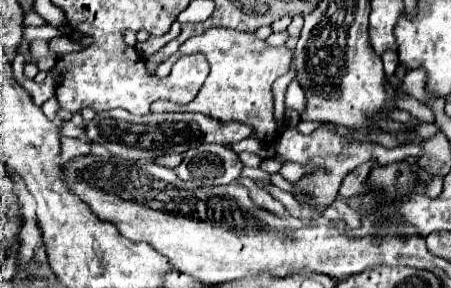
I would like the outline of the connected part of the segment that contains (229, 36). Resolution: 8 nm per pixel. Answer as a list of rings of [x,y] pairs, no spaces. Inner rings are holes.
[[[210,28],[200,36],[192,36],[188,38],[176,54],[172,54],[168,60],[164,60],[158,66],[156,76],[158,78],[166,78],[172,70],[172,64],[184,56],[184,54],[192,54],[192,52],[202,52],[210,64],[210,74],[202,86],[202,90],[198,92],[196,100],[192,100],[190,104],[174,104],[168,106],[168,102],[154,102],[152,104],[152,112],[164,112],[164,110],[172,110],[172,112],[198,112],[204,114],[208,118],[220,120],[220,122],[240,122],[240,124],[248,124],[254,130],[254,136],[264,142],[270,144],[278,138],[280,130],[278,130],[278,122],[274,118],[274,98],[272,98],[272,84],[276,78],[280,78],[282,74],[288,72],[290,62],[292,62],[292,50],[288,46],[268,46],[264,40],[256,38],[254,32],[236,32],[230,28]]]

